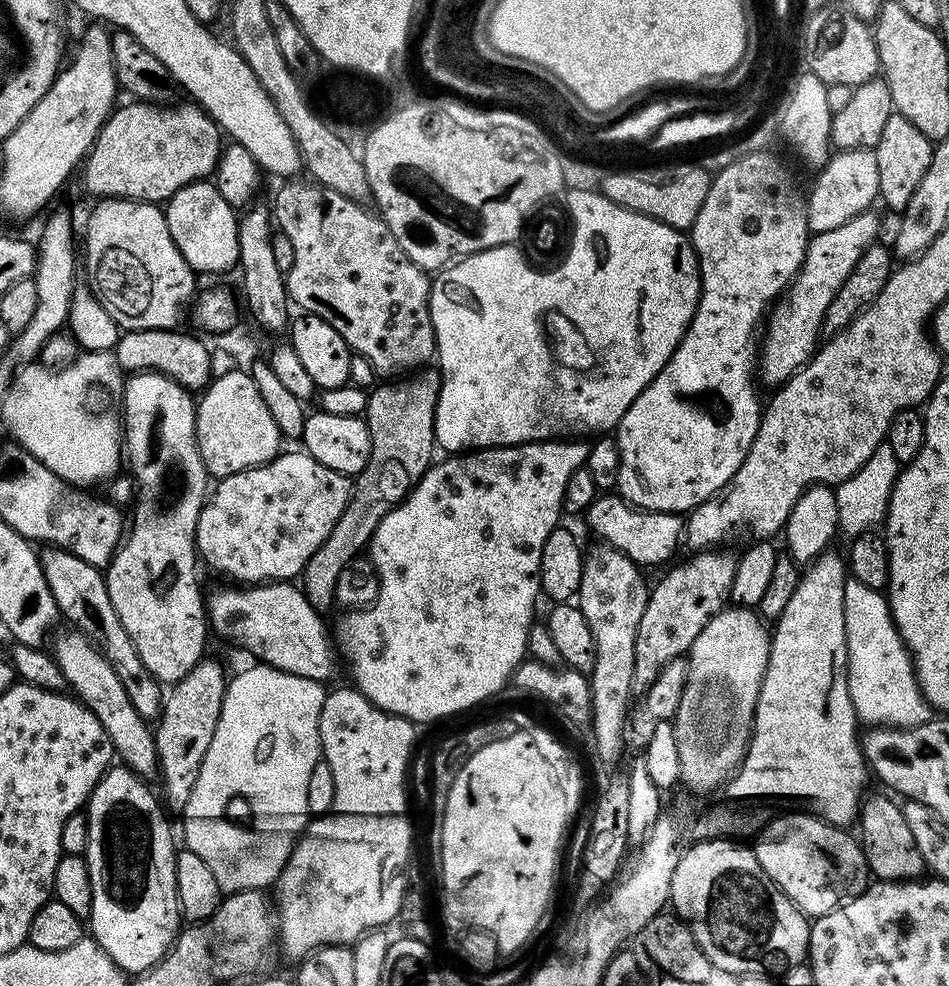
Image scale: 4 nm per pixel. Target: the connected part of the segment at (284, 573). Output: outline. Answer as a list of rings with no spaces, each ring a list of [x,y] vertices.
[[[281,451],[269,464],[260,464],[256,468],[248,468],[244,472],[238,474],[230,474],[223,477],[219,481],[220,484],[211,489],[210,495],[207,497],[204,509],[200,511],[200,517],[196,523],[196,550],[201,561],[204,560],[208,564],[213,564],[220,572],[225,572],[229,576],[229,581],[239,582],[244,586],[253,584],[263,584],[265,582],[292,582],[301,575],[304,567],[310,560],[310,556],[314,554],[327,535],[333,530],[335,523],[339,521],[343,510],[346,509],[348,500],[351,497],[353,481],[349,479],[345,473],[338,470],[330,470],[330,466],[322,466],[322,462],[318,462],[313,456],[309,456],[307,451],[300,452]]]

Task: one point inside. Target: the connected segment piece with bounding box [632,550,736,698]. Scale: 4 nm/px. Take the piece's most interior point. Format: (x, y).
(679, 605)

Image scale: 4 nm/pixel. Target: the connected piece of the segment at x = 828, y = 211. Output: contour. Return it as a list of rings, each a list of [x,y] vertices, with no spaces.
[[[872,148],[833,151],[815,176],[812,193],[809,191],[806,196],[808,230],[812,234],[834,230],[834,226],[850,222],[850,218],[869,211],[873,207],[872,203],[880,196],[878,158]]]

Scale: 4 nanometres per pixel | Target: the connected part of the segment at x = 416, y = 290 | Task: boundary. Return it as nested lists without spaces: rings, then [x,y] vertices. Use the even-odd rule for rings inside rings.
[[[284,182],[280,189],[276,192],[276,206],[274,205],[274,224],[286,238],[290,240],[290,245],[294,248],[294,262],[286,273],[287,296],[293,305],[296,304],[309,316],[317,316],[326,322],[330,322],[330,326],[334,326],[334,330],[338,330],[338,334],[342,334],[342,338],[348,343],[349,349],[355,355],[366,358],[366,362],[370,362],[370,366],[377,374],[384,372],[400,372],[396,374],[408,374],[413,370],[419,370],[429,363],[428,360],[437,355],[436,351],[436,335],[434,334],[434,326],[430,318],[430,310],[428,309],[428,291],[432,288],[432,280],[429,273],[423,268],[417,266],[414,262],[410,262],[410,258],[402,250],[402,246],[398,246],[398,242],[390,234],[390,230],[386,226],[386,222],[371,207],[365,206],[363,203],[343,197],[342,194],[336,193],[330,188],[325,188],[316,182],[310,184],[292,184],[296,182]]]

